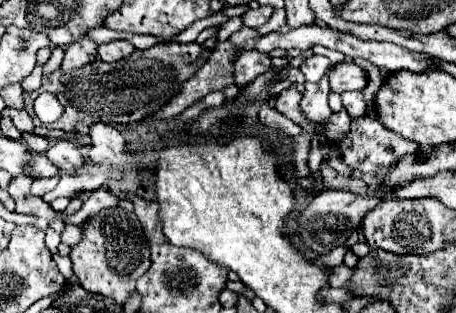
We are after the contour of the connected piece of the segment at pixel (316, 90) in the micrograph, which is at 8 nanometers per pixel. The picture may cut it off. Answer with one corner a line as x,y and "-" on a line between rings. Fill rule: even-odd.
330,70
322,76
320,82
306,82
306,90
304,90
304,98
300,102
302,112
306,112
306,116
318,124
326,122
326,118
332,114
330,106
328,106
328,74

